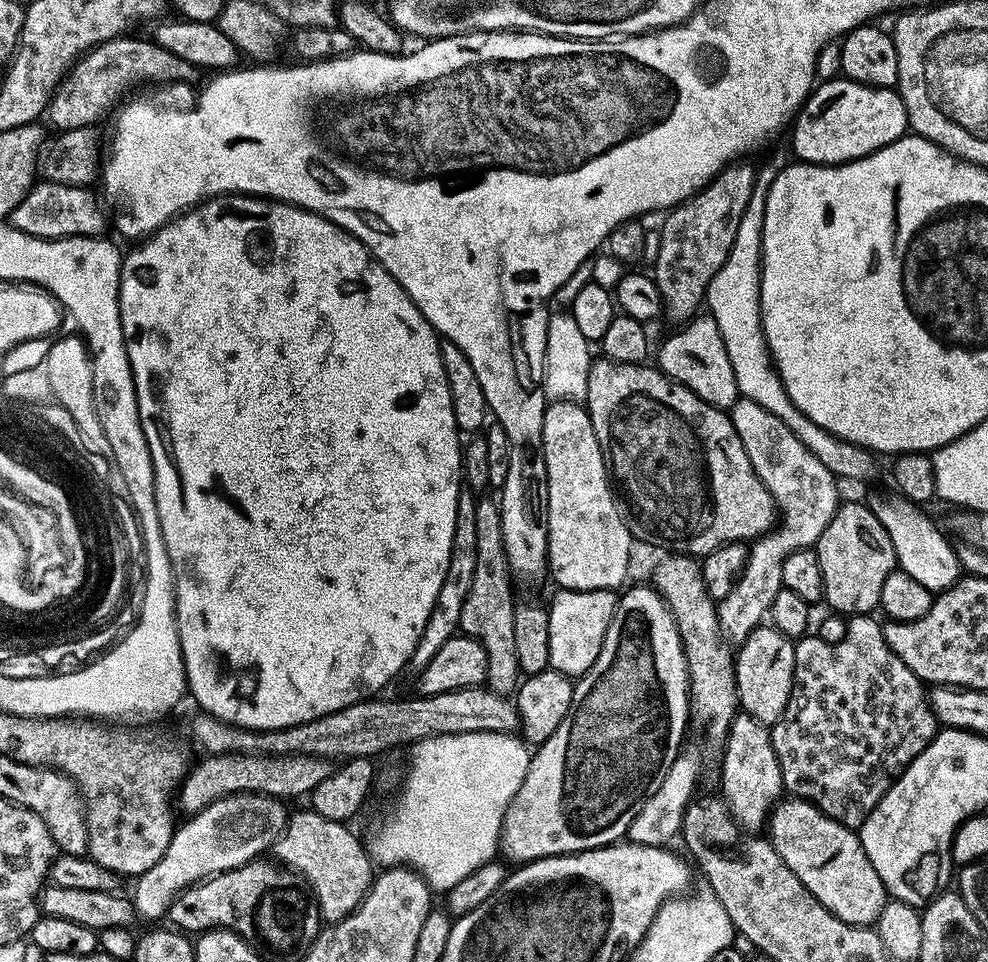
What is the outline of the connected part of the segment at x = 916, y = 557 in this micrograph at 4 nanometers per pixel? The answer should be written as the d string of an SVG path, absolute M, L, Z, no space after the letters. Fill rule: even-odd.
M905 498L897 499L871 501L870 507L872 513L882 522L882 526L886 526L890 542L894 542L899 571L910 574L914 582L922 582L922 586L926 586L926 590L934 594L949 592L962 579L962 565L957 549L952 549L935 522L924 513L923 507Z

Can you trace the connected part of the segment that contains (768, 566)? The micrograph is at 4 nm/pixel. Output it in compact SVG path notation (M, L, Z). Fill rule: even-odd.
M739 399L730 410L734 430L738 430L738 438L742 438L742 446L746 446L746 454L750 454L750 462L762 478L766 490L776 500L776 507L782 517L782 527L773 530L767 536L761 536L751 545L748 553L748 565L744 577L730 594L730 598L719 601L720 628L724 631L724 639L729 645L745 644L755 628L761 627L769 619L778 594L784 591L782 582L782 566L790 554L807 548L815 549L816 544L826 534L826 526L834 522L834 514L839 510L842 497L838 477L786 426L786 422L774 418L774 414L762 410L758 402Z

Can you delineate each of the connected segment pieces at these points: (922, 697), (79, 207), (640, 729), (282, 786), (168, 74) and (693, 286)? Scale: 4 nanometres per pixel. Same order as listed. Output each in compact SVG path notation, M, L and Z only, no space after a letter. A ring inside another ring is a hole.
M853 616L850 620L850 630L846 638L837 644L831 644L820 639L819 635L809 634L796 644L796 673L794 674L794 690L790 694L790 702L784 708L782 718L777 724L771 725L770 731L774 742L774 754L778 754L778 766L782 766L784 790L789 797L804 800L812 804L820 812L825 812L831 820L837 820L842 826L859 830L874 814L874 810L882 802L882 798L895 786L896 781L903 776L904 771L911 766L923 752L934 742L936 735L942 730L930 703L930 692L923 680L918 679L914 670L890 650L884 637L884 624L872 616Z
M47 182L37 183L26 194L22 206L18 206L18 210L14 210L10 223L22 234L30 234L39 240L66 240L69 236L103 237L107 233L104 231L110 228L110 220L109 217L108 220L104 217L105 209L98 196L98 201L96 201L94 192L87 187Z
M629 587L621 595L617 601L614 622L611 623L610 630L607 631L606 642L603 643L602 654L599 655L598 662L591 668L588 675L575 685L574 702L571 704L570 714L566 716L566 721L562 722L554 735L542 744L533 755L522 790L516 795L515 802L508 808L507 816L504 819L500 852L502 856L505 855L514 862L513 864L525 865L536 860L544 860L547 857L592 852L594 849L612 847L612 845L623 841L627 837L630 826L645 808L645 802L662 788L666 775L669 774L670 768L679 756L677 749L674 750L672 747L683 742L688 728L688 720L690 724L692 718L689 664L685 656L684 643L681 641L681 632L677 628L676 620L669 610L668 604L665 603L655 587L647 587Z
M211 756L201 759L195 765L188 779L184 781L179 793L178 804L181 809L184 808L189 813L189 817L199 816L210 806L214 806L219 800L225 800L231 796L241 796L247 792L253 792L259 796L273 796L275 800L293 802L299 796L304 798L311 797L312 791L334 771L333 761L320 760L317 756Z
M120 37L100 44L76 61L76 65L64 77L52 96L52 101L48 103L46 120L52 128L54 126L59 133L64 133L95 127L109 111L110 114L119 105L118 100L136 84L190 82L198 75L195 66L160 47L155 41L148 42L134 37Z
M748 162L730 164L699 194L667 213L668 221L659 229L661 249L654 263L654 279L661 294L663 315L668 315L676 326L695 320L705 307L710 282L726 266L726 258L730 258L730 250L734 250L734 241L738 239L742 214L746 214L746 206L754 198L756 174L757 169Z

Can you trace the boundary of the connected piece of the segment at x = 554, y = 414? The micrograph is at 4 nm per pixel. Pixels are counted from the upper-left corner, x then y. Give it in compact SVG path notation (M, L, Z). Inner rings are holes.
M552 402L544 422L544 453L548 471L548 567L551 579L560 583L565 592L593 592L620 590L629 583L628 567L632 564L634 541L624 521L624 512L618 503L608 467L594 434L594 422L587 407L576 402Z

